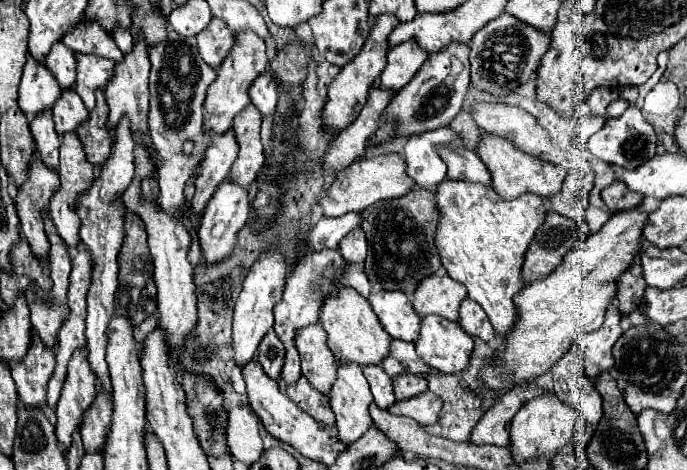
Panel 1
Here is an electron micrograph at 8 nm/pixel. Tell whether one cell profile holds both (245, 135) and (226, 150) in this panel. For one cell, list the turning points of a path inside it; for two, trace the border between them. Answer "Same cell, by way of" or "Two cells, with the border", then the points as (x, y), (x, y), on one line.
Two cells, with the border (229, 178), (232, 165), (234, 164), (234, 161), (237, 159), (239, 153), (239, 146), (237, 146), (236, 136), (235, 134), (233, 134), (232, 128)

